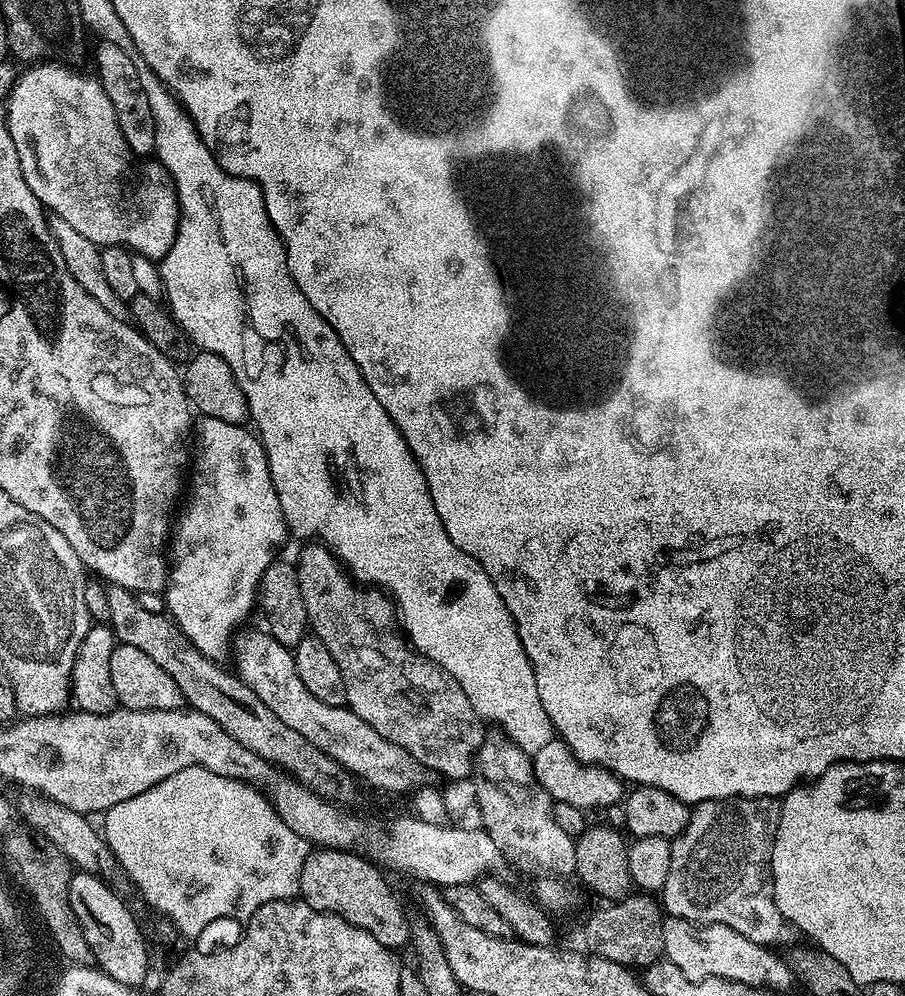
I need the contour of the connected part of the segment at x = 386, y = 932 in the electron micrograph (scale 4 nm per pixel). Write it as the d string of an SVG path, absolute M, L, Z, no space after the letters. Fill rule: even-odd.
M317 847L309 851L304 863L299 895L314 910L333 912L354 926L365 928L387 948L400 950L404 943L409 943L410 925L404 921L404 912L391 886L384 881L385 873L375 863L372 865L367 862L372 863L352 850Z

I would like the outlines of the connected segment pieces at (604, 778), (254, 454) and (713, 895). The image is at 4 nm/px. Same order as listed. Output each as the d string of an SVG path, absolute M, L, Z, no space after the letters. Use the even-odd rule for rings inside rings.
M554 738L542 746L531 757L535 783L544 787L552 796L553 801L569 803L581 810L588 808L604 808L607 804L619 805L626 795L625 781L609 772L607 768L598 768L581 764L576 754L568 749L567 744Z
M205 415L202 419L203 421L200 424L198 424L198 432L200 428L200 445L197 446L196 452L194 448L194 464L196 460L196 473L192 476L192 493L188 496L188 505L184 508L184 513L180 516L180 521L175 521L174 524L174 535L171 537L170 540L170 571L168 573L168 582L166 585L166 612L167 615L170 617L170 619L173 620L174 623L180 628L180 633L188 639L190 643L193 644L195 648L199 652L201 652L204 656L208 656L210 659L220 662L223 661L224 651L229 651L230 645L233 643L234 640L234 633L237 631L235 630L236 627L239 626L240 623L243 622L244 619L248 616L248 611L251 610L251 608L254 608L254 605L257 603L258 600L258 585L260 583L260 579L262 578L262 574L266 571L266 569L269 568L269 566L272 564L274 559L274 554L272 552L276 552L280 548L280 543L283 542L284 536L287 537L289 535L288 525L284 523L284 515L282 514L282 506L278 502L278 494L274 490L274 486L272 485L272 479L270 478L270 474L268 473L268 459L266 458L266 454L264 453L264 448L260 444L259 439L251 431L250 433L247 432L247 427L241 426L239 424L227 424L224 421L220 421L218 418L210 417Z
M749 796L731 802L707 800L695 805L686 830L671 841L663 911L695 924L730 926L750 942L775 945L780 931L786 928L772 889L772 843L780 821L780 805L774 796Z

